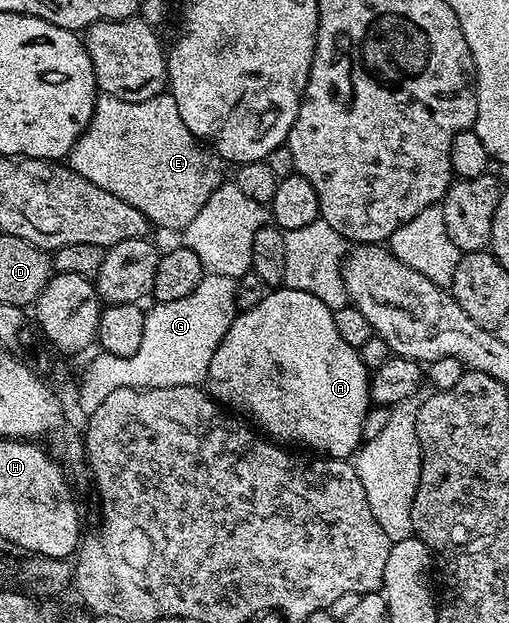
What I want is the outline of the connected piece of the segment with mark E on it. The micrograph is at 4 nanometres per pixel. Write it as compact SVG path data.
M102 94L88 126L70 151L68 164L100 190L108 190L108 194L124 198L128 206L136 206L155 229L181 230L200 214L204 202L223 183L219 161L210 160L209 155L198 137L184 126L173 96L124 102L124 98Z

